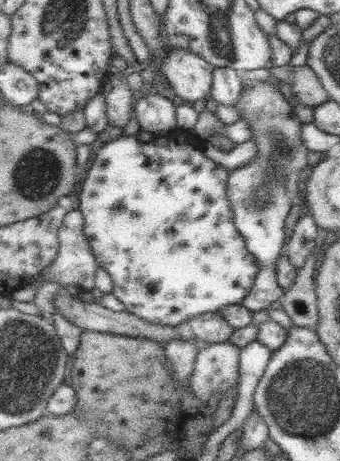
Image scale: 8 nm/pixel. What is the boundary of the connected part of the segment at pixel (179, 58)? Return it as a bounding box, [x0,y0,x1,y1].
[162,48,216,102]

